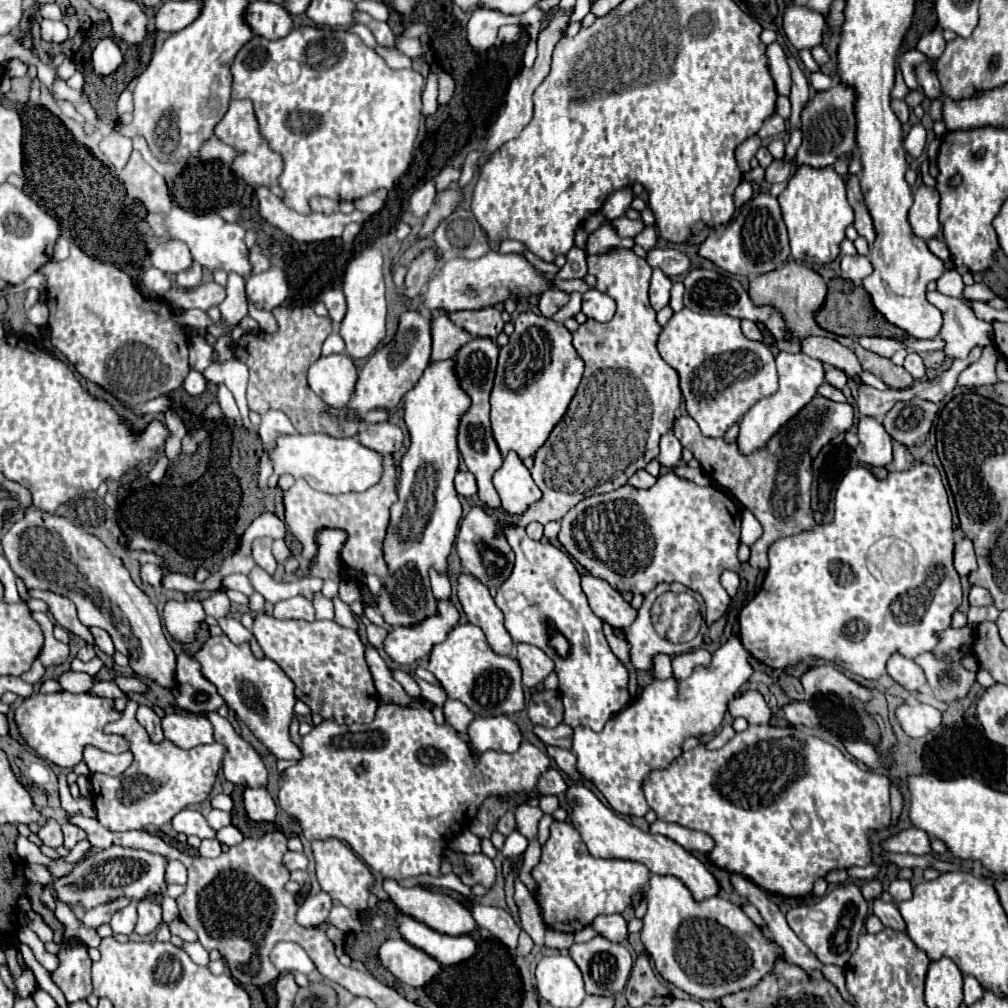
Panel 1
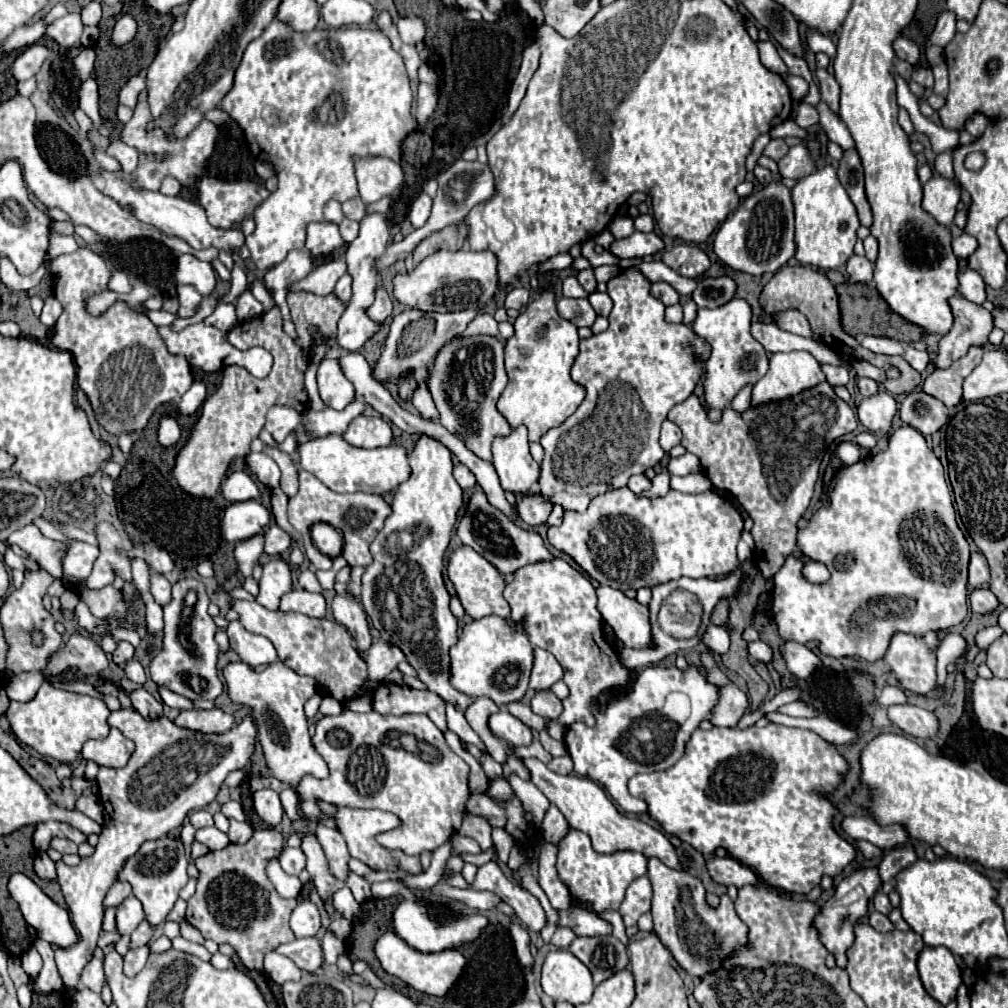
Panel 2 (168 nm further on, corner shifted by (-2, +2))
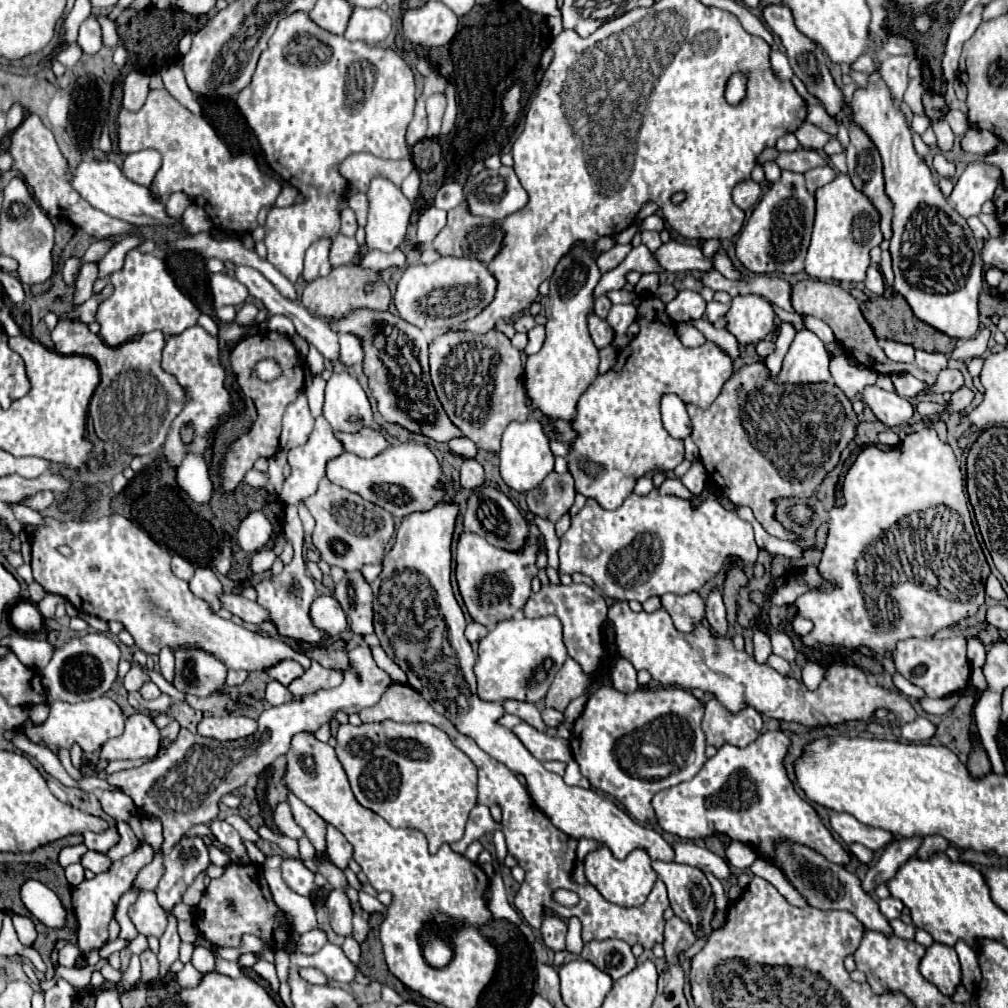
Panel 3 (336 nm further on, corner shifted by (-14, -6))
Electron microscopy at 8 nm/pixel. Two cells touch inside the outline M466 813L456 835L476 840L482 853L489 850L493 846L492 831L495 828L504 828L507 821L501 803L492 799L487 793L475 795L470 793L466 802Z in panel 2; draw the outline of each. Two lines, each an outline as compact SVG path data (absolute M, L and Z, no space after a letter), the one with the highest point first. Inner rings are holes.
M470 793L466 802L466 813L468 815L482 816L486 818L492 828L504 828L507 821L506 812L501 807L501 803L492 799L487 793Z
M466 815L462 820L462 826L457 830L456 835L473 838L479 843L482 853L493 846L492 828L486 818L482 816Z

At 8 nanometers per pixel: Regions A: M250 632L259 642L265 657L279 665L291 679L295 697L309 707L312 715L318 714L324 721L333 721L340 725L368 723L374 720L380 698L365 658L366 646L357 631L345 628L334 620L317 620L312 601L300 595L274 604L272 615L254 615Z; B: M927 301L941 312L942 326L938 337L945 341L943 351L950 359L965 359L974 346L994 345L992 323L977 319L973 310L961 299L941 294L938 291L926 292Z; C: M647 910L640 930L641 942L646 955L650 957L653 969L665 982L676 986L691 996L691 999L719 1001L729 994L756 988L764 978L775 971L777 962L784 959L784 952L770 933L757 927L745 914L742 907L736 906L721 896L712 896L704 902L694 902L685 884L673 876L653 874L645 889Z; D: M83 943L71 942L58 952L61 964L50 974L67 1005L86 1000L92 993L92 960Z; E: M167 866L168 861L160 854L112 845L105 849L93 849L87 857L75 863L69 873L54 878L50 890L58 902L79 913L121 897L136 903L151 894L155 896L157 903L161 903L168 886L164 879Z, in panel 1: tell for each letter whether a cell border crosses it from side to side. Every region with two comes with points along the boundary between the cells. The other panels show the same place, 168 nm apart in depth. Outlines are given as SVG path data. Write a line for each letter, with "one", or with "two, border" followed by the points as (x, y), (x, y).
A: two, border (271, 615), (278, 619), (305, 619), (307, 621), (316, 619)
B: one
C: one
D: one
E: one

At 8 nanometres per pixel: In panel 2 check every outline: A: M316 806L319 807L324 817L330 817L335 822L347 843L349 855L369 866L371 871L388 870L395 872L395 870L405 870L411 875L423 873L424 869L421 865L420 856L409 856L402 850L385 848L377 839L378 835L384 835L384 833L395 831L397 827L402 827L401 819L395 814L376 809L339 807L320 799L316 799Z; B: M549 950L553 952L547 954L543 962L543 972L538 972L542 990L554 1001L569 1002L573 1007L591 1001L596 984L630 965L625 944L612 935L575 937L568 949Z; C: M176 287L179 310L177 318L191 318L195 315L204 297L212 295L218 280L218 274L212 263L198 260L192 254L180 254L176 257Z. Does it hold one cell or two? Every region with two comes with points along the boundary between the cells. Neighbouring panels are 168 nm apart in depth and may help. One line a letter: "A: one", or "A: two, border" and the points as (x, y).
A: one
B: two, border (567, 949), (590, 971), (595, 984)
C: two, border (177, 284), (190, 284), (204, 296)

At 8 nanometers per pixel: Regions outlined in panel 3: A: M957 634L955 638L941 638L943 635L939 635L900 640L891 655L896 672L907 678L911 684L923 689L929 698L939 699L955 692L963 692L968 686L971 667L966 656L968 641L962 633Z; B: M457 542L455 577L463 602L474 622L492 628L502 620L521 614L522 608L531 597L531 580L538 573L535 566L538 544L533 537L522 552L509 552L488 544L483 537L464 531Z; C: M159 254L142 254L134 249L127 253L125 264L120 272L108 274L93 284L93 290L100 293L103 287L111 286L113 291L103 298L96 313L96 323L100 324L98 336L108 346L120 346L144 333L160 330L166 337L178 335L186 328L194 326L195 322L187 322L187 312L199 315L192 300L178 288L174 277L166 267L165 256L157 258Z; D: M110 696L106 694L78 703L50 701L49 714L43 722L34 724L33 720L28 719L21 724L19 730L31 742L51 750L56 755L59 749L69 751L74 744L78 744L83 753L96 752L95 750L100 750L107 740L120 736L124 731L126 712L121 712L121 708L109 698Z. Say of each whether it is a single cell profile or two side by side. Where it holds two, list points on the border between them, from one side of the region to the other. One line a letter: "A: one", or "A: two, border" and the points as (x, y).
A: one
B: one
C: one
D: one

